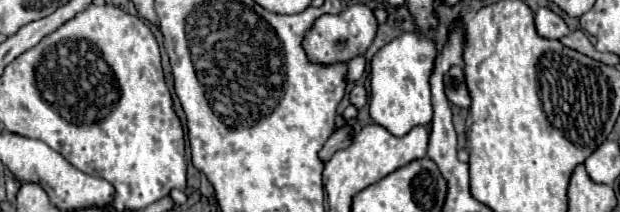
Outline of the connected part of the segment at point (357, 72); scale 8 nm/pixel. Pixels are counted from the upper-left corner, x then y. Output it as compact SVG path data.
M355 56L351 62L349 62L349 72L347 72L347 80L349 82L355 82L363 76L363 70L367 66L367 60L365 56Z

